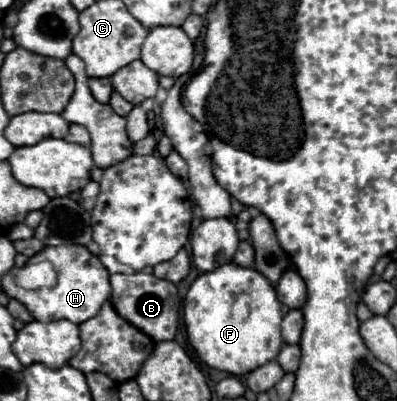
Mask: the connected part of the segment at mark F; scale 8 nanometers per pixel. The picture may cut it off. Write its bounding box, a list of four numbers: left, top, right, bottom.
[183,262,283,376]

